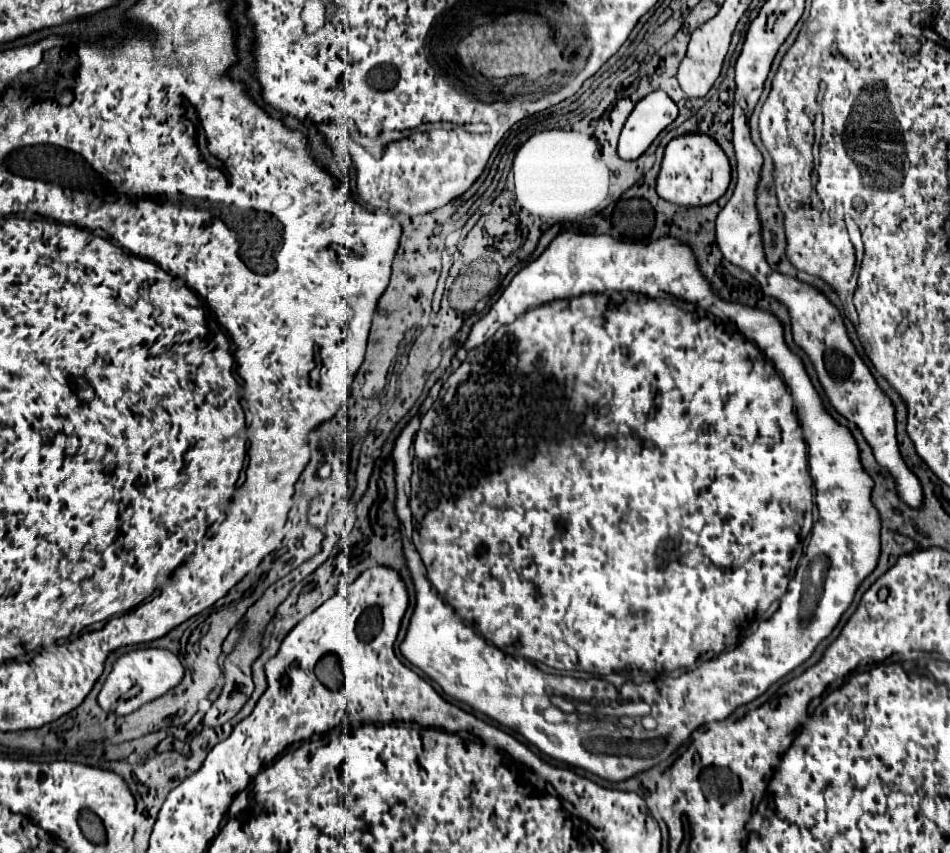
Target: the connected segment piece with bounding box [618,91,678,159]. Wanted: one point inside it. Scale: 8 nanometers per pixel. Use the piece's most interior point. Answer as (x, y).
(656, 111)

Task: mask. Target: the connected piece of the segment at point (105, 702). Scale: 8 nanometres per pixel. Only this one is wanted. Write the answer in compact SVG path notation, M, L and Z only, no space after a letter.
M154 647L134 649L126 655L122 655L114 663L112 673L108 675L104 687L98 695L98 703L104 711L126 715L126 713L142 707L144 703L154 701L154 699L162 697L164 693L168 693L170 689L174 689L182 681L182 677L184 677L184 667L174 653L170 653L166 649L154 649Z

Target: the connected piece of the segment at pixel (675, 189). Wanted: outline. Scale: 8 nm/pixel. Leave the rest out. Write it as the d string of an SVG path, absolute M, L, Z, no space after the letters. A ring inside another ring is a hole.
M686 133L672 139L664 151L656 191L662 199L676 205L708 205L718 201L730 183L730 161L714 137L704 133Z

